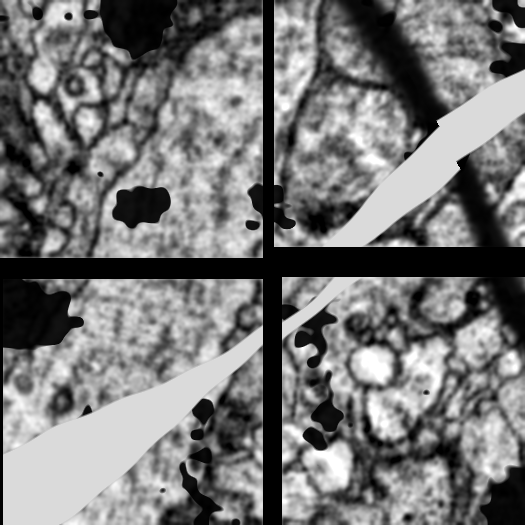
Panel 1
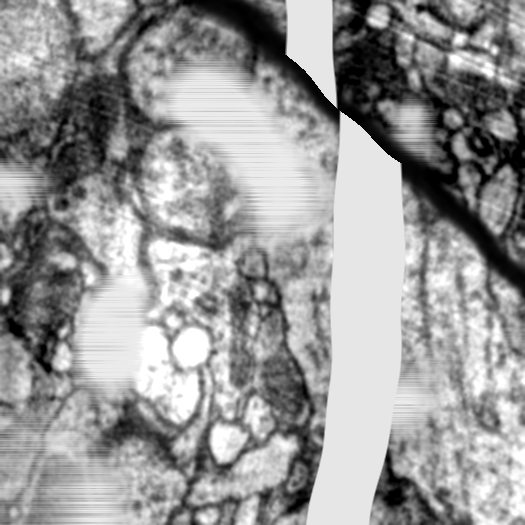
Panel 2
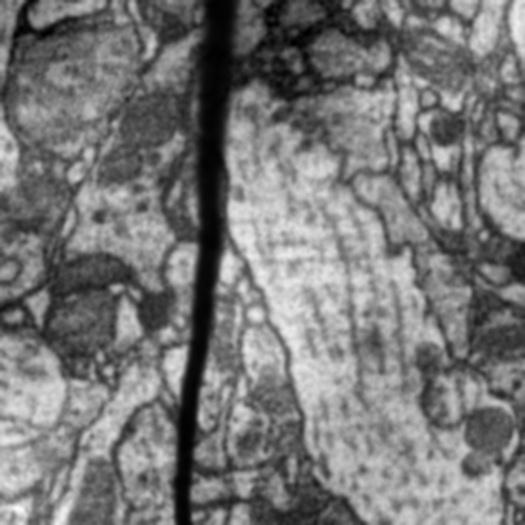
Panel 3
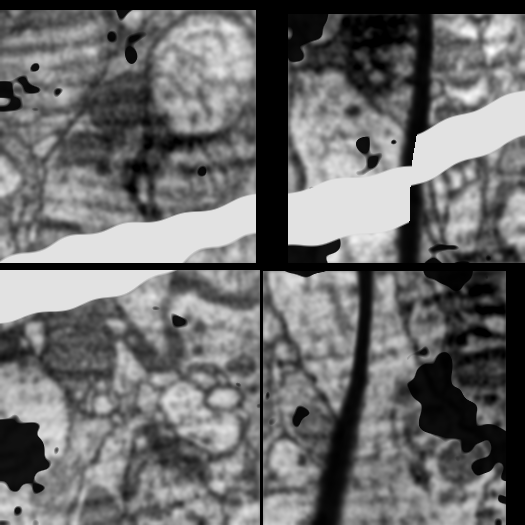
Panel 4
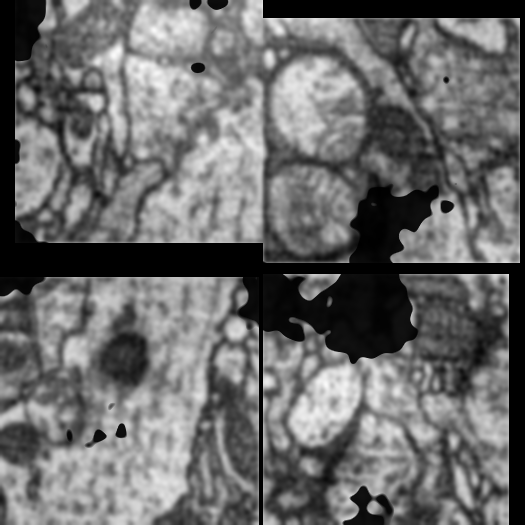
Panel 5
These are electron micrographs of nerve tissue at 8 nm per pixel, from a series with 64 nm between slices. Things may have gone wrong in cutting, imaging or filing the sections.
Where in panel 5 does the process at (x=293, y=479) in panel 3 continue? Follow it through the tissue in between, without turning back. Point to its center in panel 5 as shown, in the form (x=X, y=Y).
(x=204, y=473)

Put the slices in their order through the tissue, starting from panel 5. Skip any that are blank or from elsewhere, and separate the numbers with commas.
5, 3, 4, 2, 1

